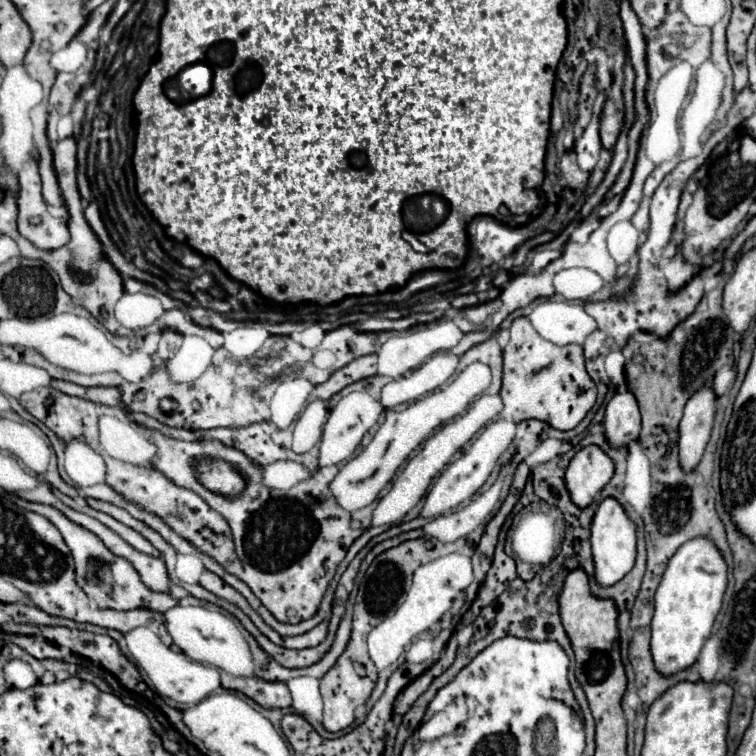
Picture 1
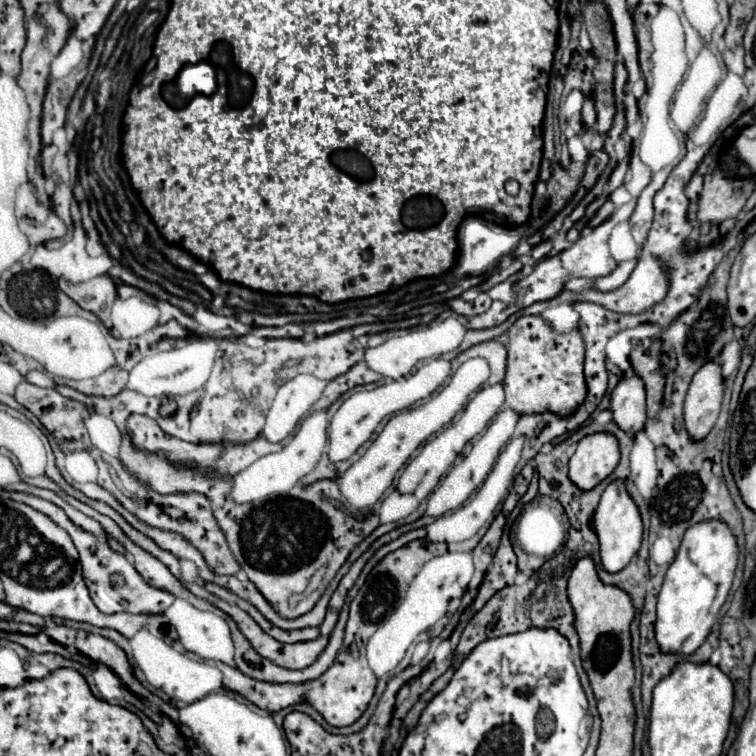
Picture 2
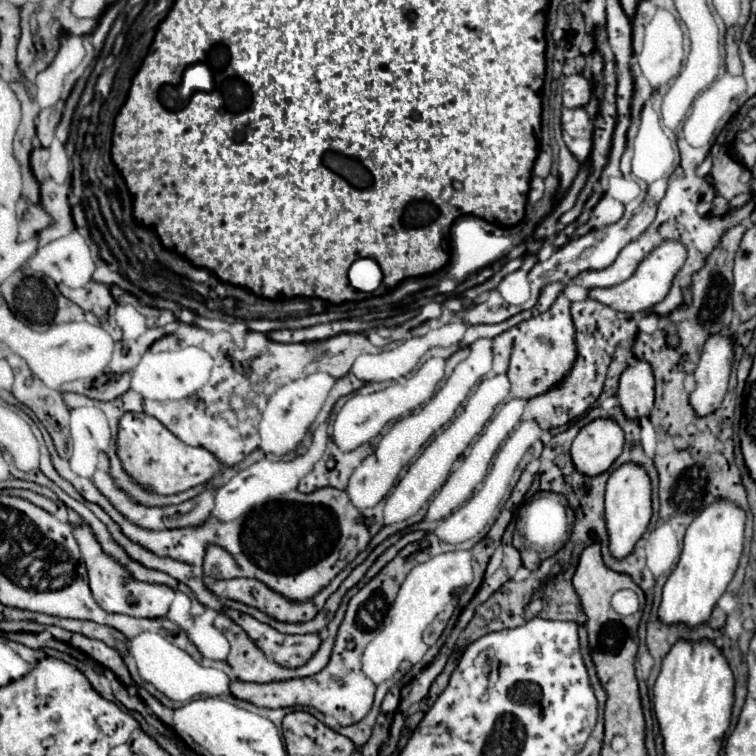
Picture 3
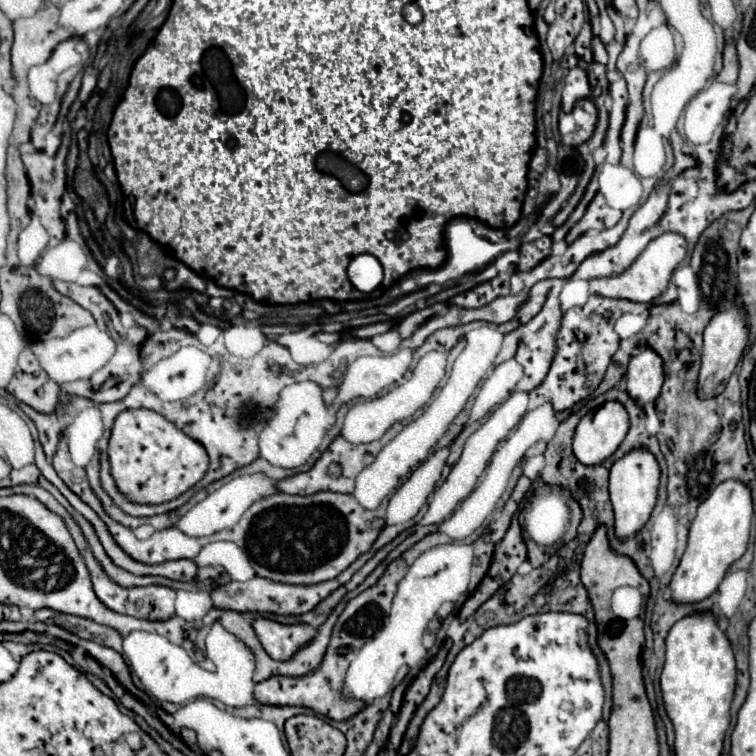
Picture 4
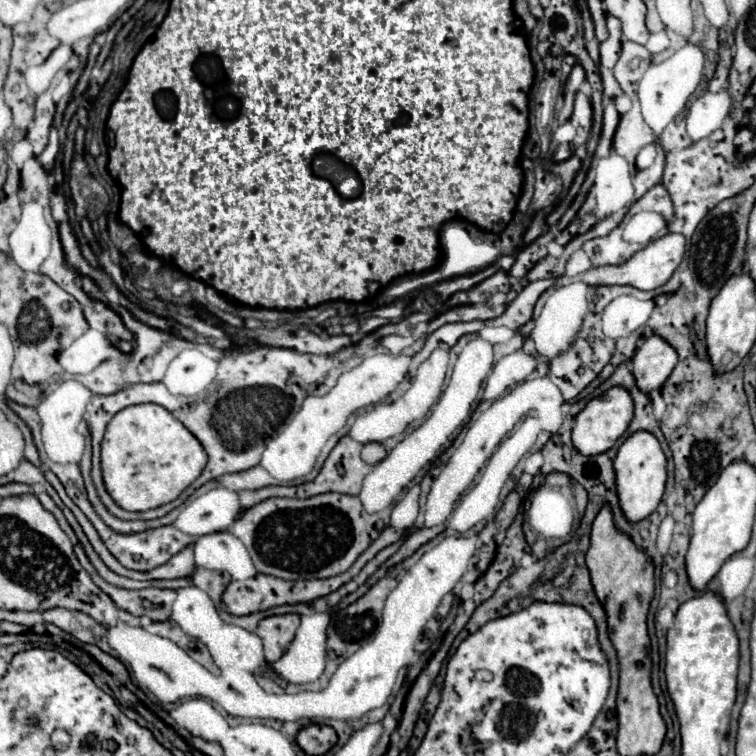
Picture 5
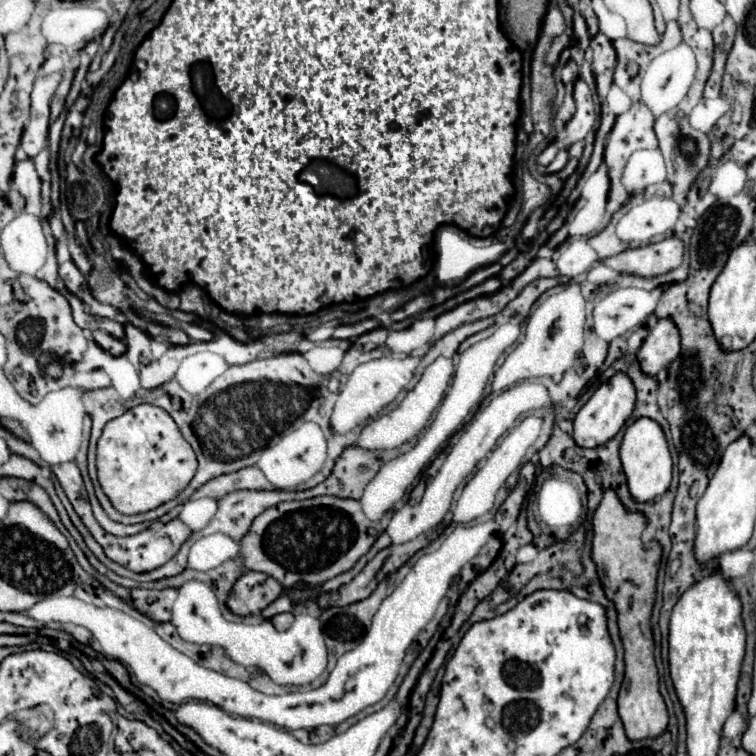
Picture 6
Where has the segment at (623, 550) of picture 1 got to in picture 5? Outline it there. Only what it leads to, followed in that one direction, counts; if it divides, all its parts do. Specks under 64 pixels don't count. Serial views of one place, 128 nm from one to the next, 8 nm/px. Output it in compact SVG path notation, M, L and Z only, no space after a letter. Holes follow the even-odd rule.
M636 432L636 436L630 436L618 450L618 456L614 460L614 474L618 502L626 520L640 522L648 518L660 504L666 484L666 456L658 440L650 432Z

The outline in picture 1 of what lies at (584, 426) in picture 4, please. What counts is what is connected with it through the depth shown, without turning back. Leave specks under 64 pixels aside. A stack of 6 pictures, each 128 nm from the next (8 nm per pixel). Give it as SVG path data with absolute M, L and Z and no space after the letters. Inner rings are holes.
M598 446L582 448L566 470L566 488L578 508L586 508L594 496L610 482L614 474L612 460Z

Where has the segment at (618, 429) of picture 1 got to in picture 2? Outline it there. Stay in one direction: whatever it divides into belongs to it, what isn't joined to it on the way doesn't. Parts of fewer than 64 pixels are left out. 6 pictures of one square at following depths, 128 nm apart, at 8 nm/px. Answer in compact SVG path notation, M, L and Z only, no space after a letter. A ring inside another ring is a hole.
M638 376L622 378L610 394L612 420L628 434L636 434L646 422L646 392Z

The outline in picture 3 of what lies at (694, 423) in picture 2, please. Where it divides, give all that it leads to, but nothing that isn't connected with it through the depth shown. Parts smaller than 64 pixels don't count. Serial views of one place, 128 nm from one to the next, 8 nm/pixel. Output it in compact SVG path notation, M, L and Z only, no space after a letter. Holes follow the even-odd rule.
M720 334L710 336L704 344L704 352L694 370L696 388L690 394L690 406L696 416L708 416L720 408L734 360L734 344Z

